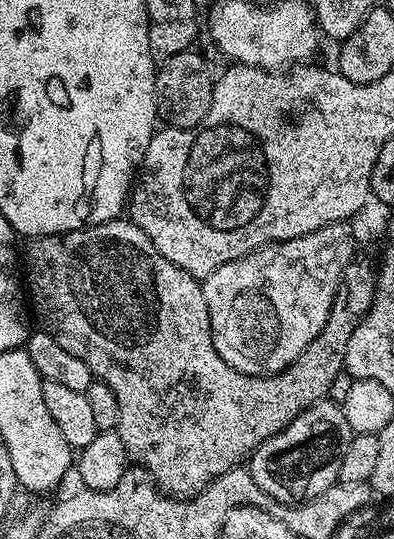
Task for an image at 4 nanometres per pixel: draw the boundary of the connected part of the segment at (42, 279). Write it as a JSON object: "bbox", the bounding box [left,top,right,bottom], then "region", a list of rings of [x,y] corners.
{"bbox":[21,218,377,498],"region":[[[116,218],[107,220],[104,224],[90,224],[87,228],[78,228],[72,232],[62,232],[52,236],[36,236],[28,239],[27,253],[22,253],[21,260],[25,265],[25,288],[29,293],[29,304],[39,315],[39,320],[44,329],[50,332],[53,338],[57,338],[57,343],[69,354],[81,358],[85,366],[89,366],[92,377],[96,381],[108,384],[117,394],[117,406],[119,407],[119,426],[118,434],[128,457],[138,467],[144,469],[148,476],[155,481],[158,491],[176,498],[190,498],[196,496],[203,488],[208,488],[213,481],[221,478],[229,470],[240,467],[244,462],[250,461],[251,455],[273,434],[277,434],[297,414],[304,412],[309,406],[318,404],[319,401],[328,399],[331,394],[331,387],[336,378],[344,371],[345,350],[349,350],[349,338],[353,338],[353,330],[365,318],[365,314],[371,308],[371,303],[375,297],[375,279],[377,268],[374,263],[367,260],[352,259],[346,270],[343,272],[343,279],[339,282],[339,289],[333,298],[333,306],[329,310],[329,318],[325,318],[325,326],[313,342],[288,368],[283,368],[273,376],[247,376],[243,372],[237,371],[221,354],[217,354],[217,346],[213,346],[213,334],[211,333],[211,323],[209,322],[209,310],[205,306],[205,294],[203,293],[202,283],[196,277],[190,276],[185,270],[173,266],[169,258],[165,258],[153,246],[153,242],[137,225],[131,223],[127,218]]]}

